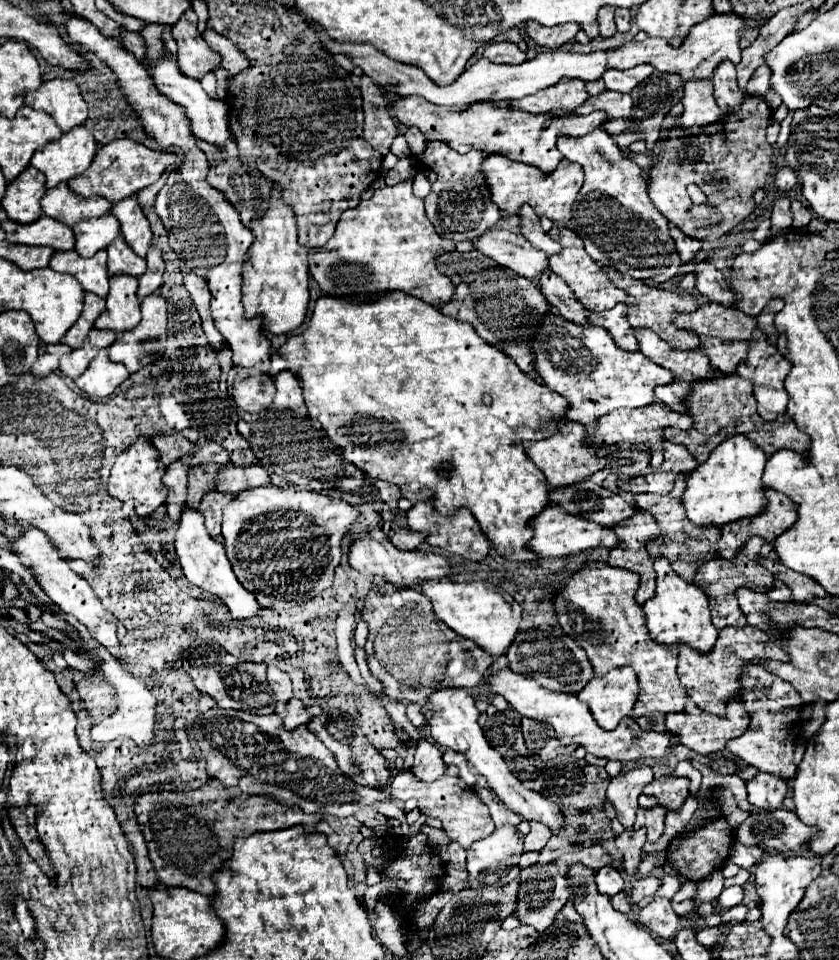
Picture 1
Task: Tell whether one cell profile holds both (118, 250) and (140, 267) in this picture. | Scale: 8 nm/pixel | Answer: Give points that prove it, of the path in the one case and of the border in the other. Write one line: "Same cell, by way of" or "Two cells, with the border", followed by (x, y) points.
Same cell, by way of (119, 262), (135, 269)

